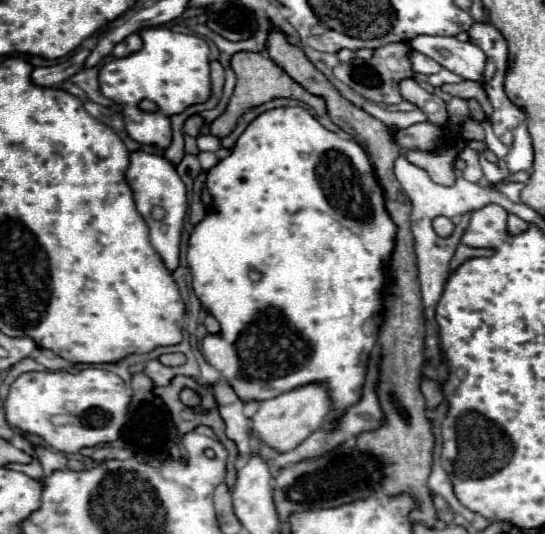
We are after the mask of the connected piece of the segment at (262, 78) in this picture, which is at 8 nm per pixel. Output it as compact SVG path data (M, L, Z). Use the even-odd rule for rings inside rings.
M242 51L242 53L236 53L232 57L232 69L236 73L236 87L234 87L234 93L228 101L228 107L226 107L226 113L222 117L218 117L216 121L210 123L210 133L218 139L224 139L230 135L230 131L236 127L238 119L248 113L250 109L258 107L258 105L264 105L272 99L278 99L278 97L286 97L286 99L298 99L298 101L304 101L308 107L312 107L316 111L316 115L324 115L326 113L326 105L322 101L322 97L316 97L312 93L308 93L304 87L300 87L282 67L278 67L270 57L266 57L264 53L250 53L250 51Z

